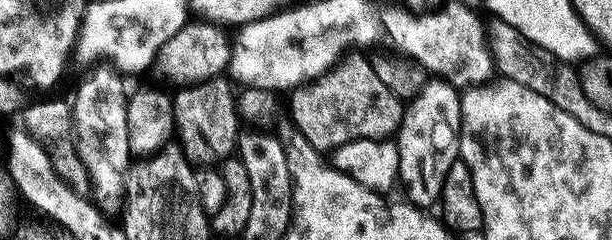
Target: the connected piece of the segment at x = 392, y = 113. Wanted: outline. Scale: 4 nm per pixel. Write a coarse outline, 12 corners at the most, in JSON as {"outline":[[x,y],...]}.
{"outline":[[347,55],[289,94],[319,151],[389,138],[404,112],[373,64]]}

